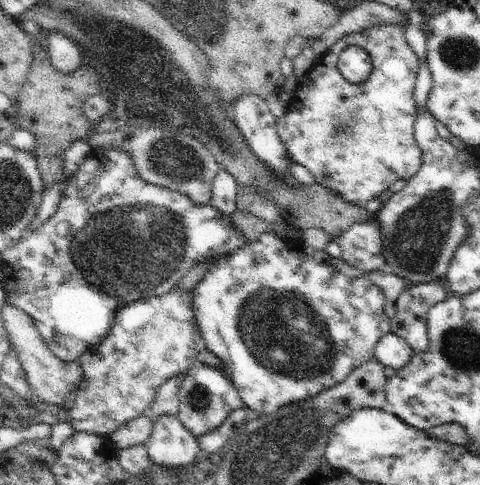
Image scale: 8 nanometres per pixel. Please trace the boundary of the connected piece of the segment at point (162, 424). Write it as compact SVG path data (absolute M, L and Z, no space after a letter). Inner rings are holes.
M160 416L153 422L148 454L152 464L166 468L188 468L201 455L196 437L177 416Z

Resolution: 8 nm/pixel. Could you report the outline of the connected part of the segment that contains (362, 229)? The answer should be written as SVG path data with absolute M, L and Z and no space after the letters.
M371 217L362 224L354 224L344 233L337 233L341 245L342 259L346 264L368 274L385 269L386 260L382 256L382 232L379 223Z

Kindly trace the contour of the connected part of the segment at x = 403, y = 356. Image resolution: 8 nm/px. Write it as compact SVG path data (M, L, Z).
M391 332L376 344L373 358L392 373L404 368L413 355L414 351L406 340Z

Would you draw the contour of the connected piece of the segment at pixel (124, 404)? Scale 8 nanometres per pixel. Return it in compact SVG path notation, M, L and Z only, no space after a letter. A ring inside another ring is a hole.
M176 286L168 294L149 296L123 306L116 313L108 337L100 340L98 346L75 356L76 364L82 368L82 382L73 395L73 405L64 416L72 423L75 431L110 437L122 424L146 414L154 404L160 386L172 376L185 373L197 361L196 355L204 347L206 343L196 324L190 292L182 292Z

